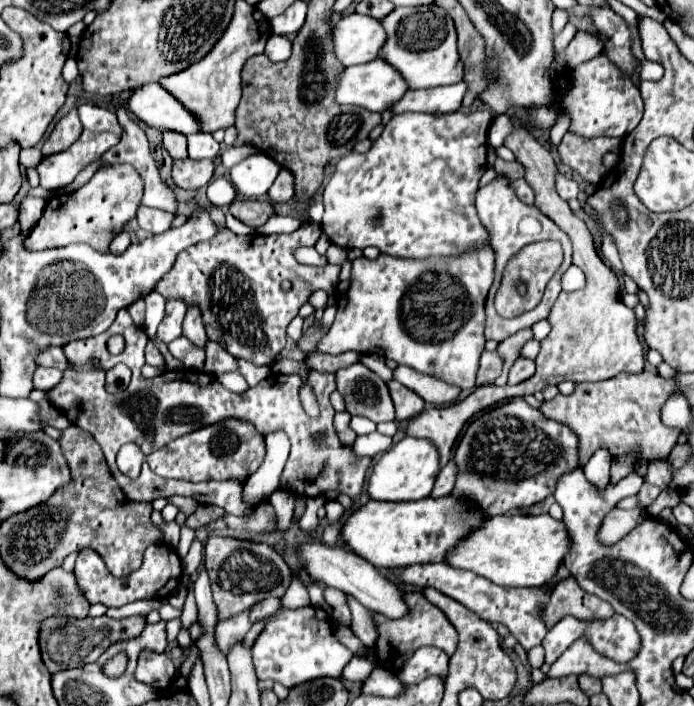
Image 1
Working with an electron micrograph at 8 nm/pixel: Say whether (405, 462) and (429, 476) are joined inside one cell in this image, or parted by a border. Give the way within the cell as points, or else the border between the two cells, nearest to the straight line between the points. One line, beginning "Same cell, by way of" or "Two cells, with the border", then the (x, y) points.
Same cell, by way of (420, 479)

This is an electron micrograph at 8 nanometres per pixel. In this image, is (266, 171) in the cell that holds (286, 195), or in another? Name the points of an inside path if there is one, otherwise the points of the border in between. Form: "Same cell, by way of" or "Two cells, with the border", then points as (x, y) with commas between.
Two cells, with the border (266, 199), (267, 192), (269, 191), (269, 188), (272, 186), (272, 183), (276, 180), (278, 173), (281, 171), (281, 168)

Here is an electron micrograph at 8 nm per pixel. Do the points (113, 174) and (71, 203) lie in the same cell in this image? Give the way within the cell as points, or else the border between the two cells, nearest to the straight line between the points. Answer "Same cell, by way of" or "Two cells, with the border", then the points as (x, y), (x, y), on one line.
Same cell, by way of (107, 204), (78, 210)

